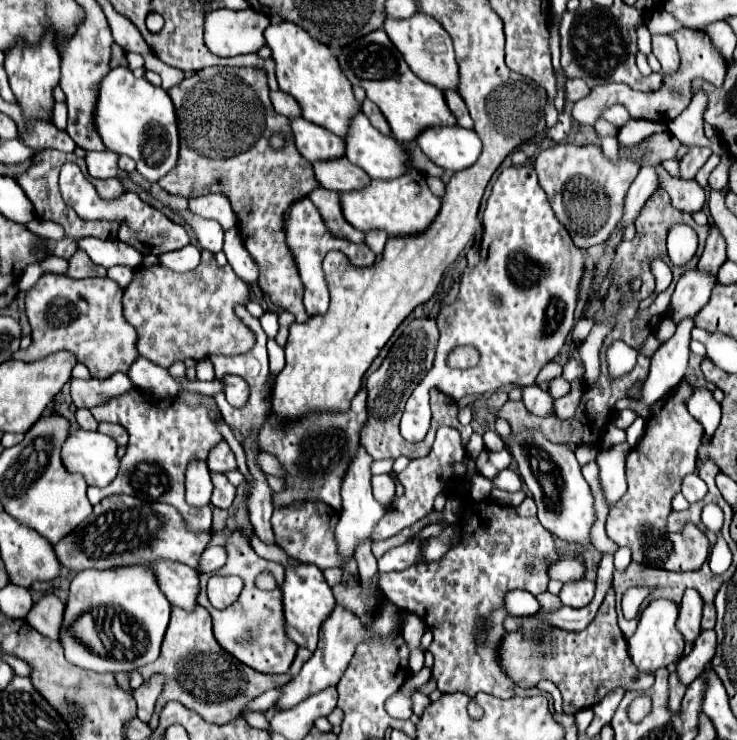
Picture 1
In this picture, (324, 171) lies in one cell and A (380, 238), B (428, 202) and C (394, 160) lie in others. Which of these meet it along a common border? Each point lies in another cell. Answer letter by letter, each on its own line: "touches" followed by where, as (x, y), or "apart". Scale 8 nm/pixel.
A: apart
B: touches (357, 190)
C: touches (358, 166)

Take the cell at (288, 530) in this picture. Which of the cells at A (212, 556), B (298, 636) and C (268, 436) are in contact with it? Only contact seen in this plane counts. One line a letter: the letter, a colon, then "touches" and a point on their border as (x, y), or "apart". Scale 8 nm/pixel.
A: apart
B: touches (313, 564)
C: touches (290, 504)

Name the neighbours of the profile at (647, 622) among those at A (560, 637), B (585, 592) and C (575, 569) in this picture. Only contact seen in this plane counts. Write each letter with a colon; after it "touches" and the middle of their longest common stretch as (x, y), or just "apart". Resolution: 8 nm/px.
A: touches (633, 661)
B: apart
C: apart

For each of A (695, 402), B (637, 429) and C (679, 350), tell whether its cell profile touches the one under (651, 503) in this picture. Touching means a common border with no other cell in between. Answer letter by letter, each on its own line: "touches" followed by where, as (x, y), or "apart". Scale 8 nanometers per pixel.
A: touches (692, 415)
B: touches (641, 435)
C: touches (669, 391)

